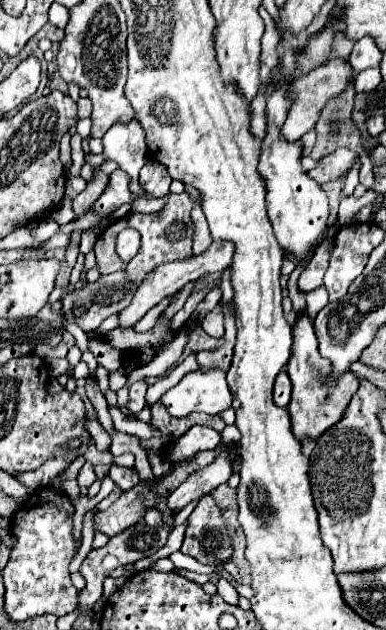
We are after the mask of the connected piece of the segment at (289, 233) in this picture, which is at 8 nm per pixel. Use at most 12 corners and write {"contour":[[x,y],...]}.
{"contour":[[288,85],[268,95],[260,169],[280,247],[308,267],[328,199],[280,137]]}

